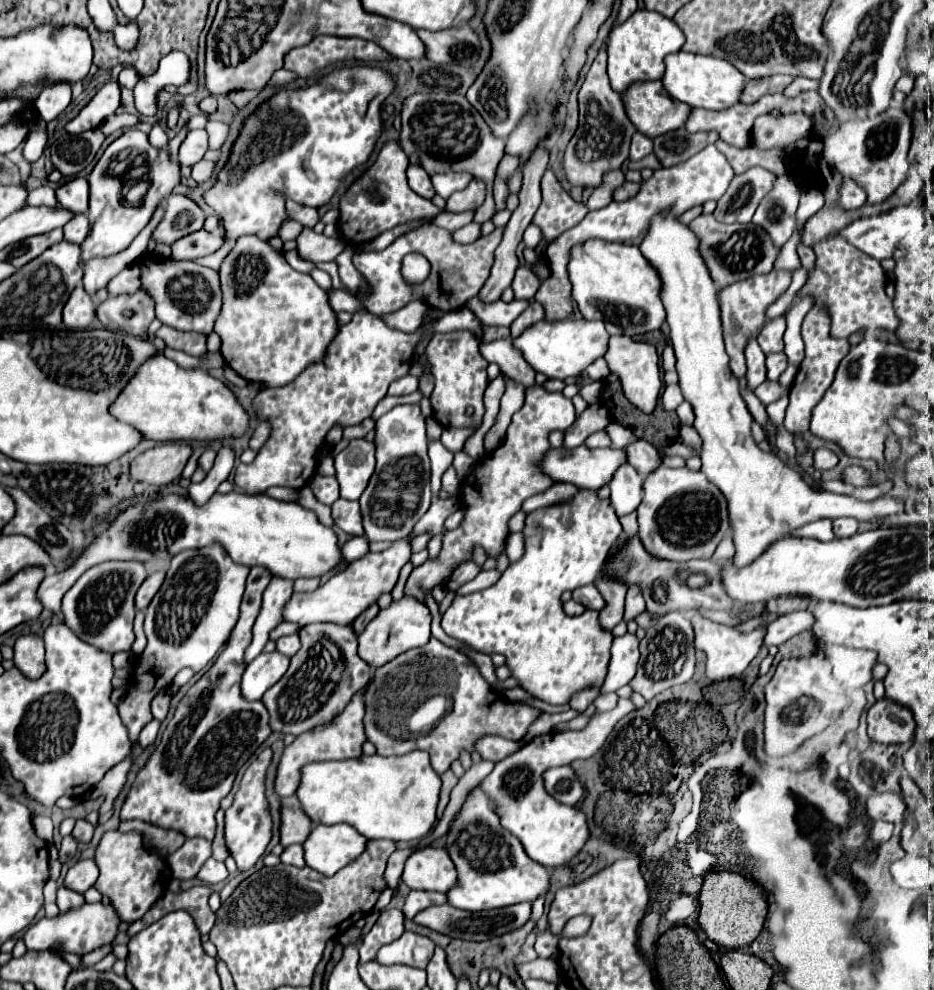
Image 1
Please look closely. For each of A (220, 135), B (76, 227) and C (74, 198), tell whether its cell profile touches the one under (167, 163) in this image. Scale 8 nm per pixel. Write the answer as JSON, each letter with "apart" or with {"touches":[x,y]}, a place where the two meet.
{"A":"apart","B":{"touches":[88,228]},"C":{"touches":[88,195]}}

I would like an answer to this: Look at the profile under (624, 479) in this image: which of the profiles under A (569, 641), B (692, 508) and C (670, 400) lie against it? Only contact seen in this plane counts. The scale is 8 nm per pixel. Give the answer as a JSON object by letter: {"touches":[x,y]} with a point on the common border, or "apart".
{"A":{"touches":[613,508]},"B":{"touches":[642,495]},"C":"apart"}

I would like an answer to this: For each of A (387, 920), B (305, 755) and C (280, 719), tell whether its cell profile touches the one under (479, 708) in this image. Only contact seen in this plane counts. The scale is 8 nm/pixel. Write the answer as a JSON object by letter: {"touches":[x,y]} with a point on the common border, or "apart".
{"A":"apart","B":{"touches":[364,714]},"C":{"touches":[370,680]}}

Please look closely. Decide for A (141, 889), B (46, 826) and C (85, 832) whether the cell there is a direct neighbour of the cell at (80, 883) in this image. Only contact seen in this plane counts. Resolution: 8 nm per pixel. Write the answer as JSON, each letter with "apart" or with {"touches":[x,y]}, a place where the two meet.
{"A":{"touches":[97,868]},"B":"apart","C":"apart"}

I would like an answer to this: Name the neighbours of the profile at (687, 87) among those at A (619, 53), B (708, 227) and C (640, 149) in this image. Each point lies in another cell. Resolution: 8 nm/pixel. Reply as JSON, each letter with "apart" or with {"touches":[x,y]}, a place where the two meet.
{"A":{"touches":[664,61]},"B":"apart","C":"apart"}

